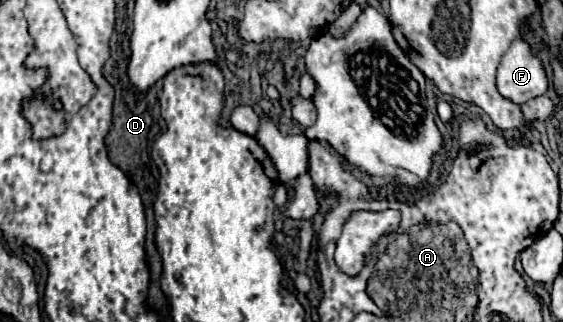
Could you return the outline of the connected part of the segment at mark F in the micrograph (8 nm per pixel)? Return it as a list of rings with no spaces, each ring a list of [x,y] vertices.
[[[524,37],[514,39],[498,67],[498,91],[522,105],[544,95],[546,87],[546,71],[542,61],[534,55],[532,45]]]

